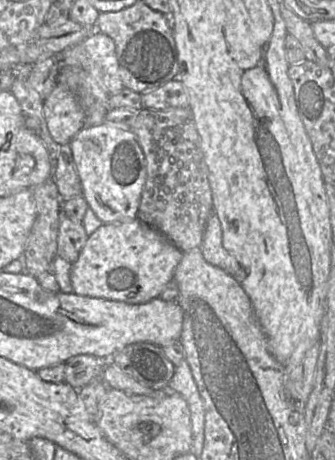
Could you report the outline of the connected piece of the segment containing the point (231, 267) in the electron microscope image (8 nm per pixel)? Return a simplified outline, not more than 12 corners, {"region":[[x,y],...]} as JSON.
{"region":[[216,213],[209,216],[200,247],[204,259],[238,275],[239,263],[222,244]]}

